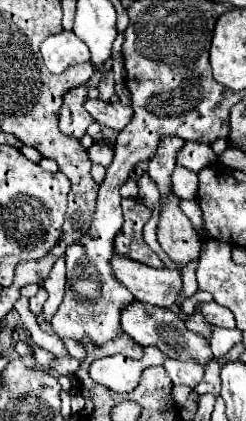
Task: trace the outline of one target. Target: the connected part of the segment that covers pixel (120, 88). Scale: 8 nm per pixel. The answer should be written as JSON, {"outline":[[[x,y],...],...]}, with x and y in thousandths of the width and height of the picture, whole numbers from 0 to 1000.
{"outline":[[[467,200],[467,219],[488,228],[488,242],[415,242],[415,238],[350,238],[350,261],[382,276],[390,290],[455,304],[455,309],[504,309],[512,295],[537,285],[537,252],[528,252],[528,221],[504,200]]]}

